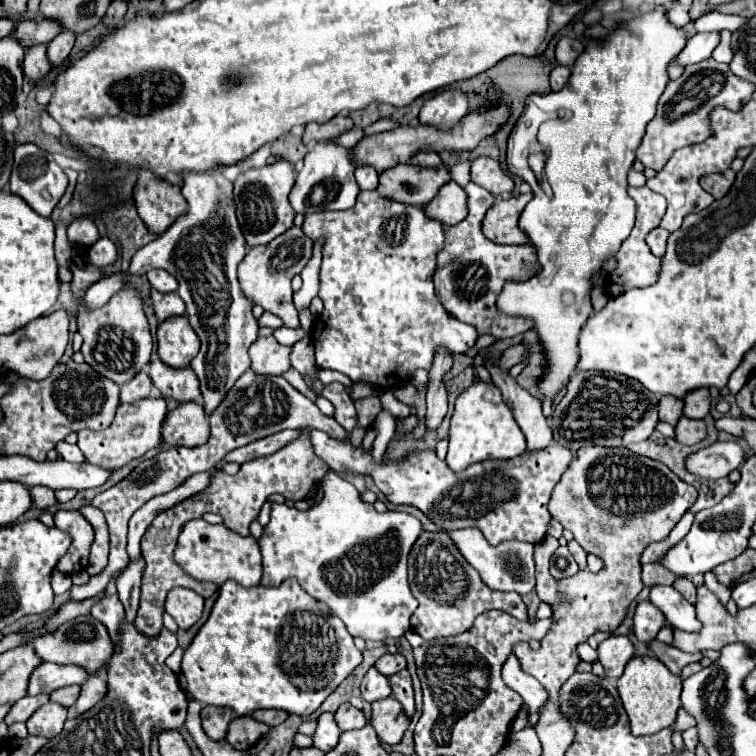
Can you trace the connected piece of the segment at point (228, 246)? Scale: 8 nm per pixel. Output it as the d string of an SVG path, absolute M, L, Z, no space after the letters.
M222 169L206 173L184 173L182 195L188 201L188 213L178 217L178 221L164 235L156 237L154 241L136 251L130 263L130 273L144 275L150 269L166 269L170 275L176 275L176 281L180 283L180 297L186 303L186 317L202 343L200 353L192 359L190 367L198 375L200 391L204 397L204 411L206 415L210 415L220 405L228 389L236 383L236 379L250 369L248 349L258 339L260 327L256 317L252 315L254 303L242 293L236 279L236 267L246 255L246 241L236 221L232 183L222 175Z

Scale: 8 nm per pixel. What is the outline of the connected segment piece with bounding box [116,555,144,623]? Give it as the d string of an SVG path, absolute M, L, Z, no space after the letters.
M140 555L134 563L130 563L116 579L118 597L126 609L126 619L132 623L138 611L140 601L140 583L142 583L142 571L144 571L144 557Z

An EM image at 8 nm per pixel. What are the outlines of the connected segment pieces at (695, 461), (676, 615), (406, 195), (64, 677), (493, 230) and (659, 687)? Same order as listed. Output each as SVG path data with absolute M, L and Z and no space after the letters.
M736 441L714 443L708 449L702 449L686 459L686 469L704 479L722 479L728 477L746 461L744 449Z
M654 585L650 591L650 601L666 615L670 627L678 627L682 631L698 631L702 627L696 619L696 609L674 587Z
M396 165L380 175L378 191L406 205L424 207L432 201L442 185L450 181L450 169L442 167L418 167L418 165Z
M42 663L30 677L28 695L52 693L60 687L82 685L88 679L88 671L78 665L58 665L58 663Z
M532 193L518 195L518 197L512 197L508 201L498 199L488 209L488 213L484 217L484 223L482 223L484 235L490 241L502 243L502 245L524 245L524 243L528 243L526 233L520 231L520 227L518 227L518 219L520 219L520 213L524 211L524 207L530 199L532 199Z
M632 657L624 669L624 675L618 679L618 693L622 697L624 709L630 717L632 735L652 735L666 727L672 727L678 715L680 693L682 693L682 679L666 669L662 661L656 657Z

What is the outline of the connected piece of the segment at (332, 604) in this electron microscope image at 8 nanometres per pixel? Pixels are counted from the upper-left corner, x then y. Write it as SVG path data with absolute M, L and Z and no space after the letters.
M334 473L323 477L320 487L324 492L322 501L308 511L298 511L284 503L272 503L270 523L264 527L264 535L258 541L264 559L262 585L278 587L284 579L296 577L306 593L326 603L330 611L344 621L352 637L362 637L366 641L384 641L390 637L400 639L410 629L410 617L418 607L418 601L408 587L408 553L420 537L420 521L402 511L378 513L374 505L360 499L360 493L352 483L334 477Z

